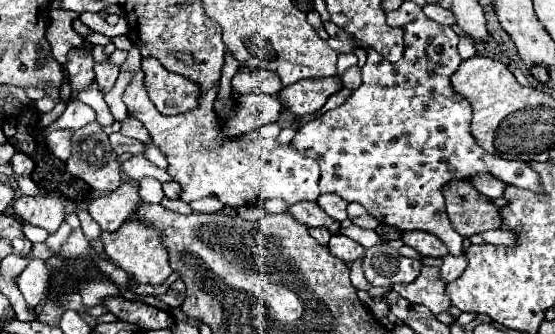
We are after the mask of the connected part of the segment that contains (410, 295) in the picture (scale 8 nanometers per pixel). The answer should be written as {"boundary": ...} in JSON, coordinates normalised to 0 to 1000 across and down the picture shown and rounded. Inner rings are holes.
{"boundary":[[[762,796],[759,820],[741,850],[708,856],[730,898],[744,910],[762,910],[777,934],[802,934],[809,922],[809,892],[802,886],[802,850],[791,838],[791,808]]]}

